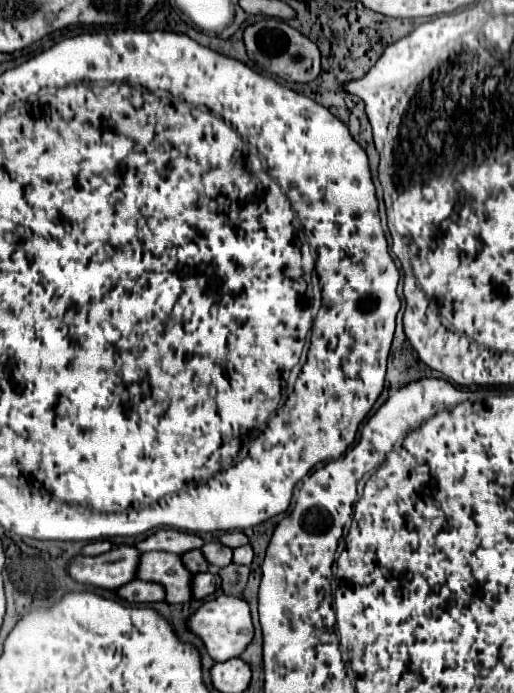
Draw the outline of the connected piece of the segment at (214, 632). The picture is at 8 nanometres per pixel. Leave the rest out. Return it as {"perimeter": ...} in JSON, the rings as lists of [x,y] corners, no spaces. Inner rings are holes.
{"perimeter":[[[218,596],[218,598],[214,598],[214,600],[208,600],[208,602],[204,602],[188,620],[186,620],[186,626],[188,626],[188,630],[192,632],[192,634],[196,634],[202,642],[204,642],[204,646],[206,646],[206,650],[208,650],[208,654],[210,654],[210,658],[214,660],[214,662],[224,662],[224,660],[228,660],[228,658],[236,658],[236,656],[240,656],[242,652],[244,652],[244,648],[248,646],[248,642],[252,640],[252,636],[254,636],[254,626],[252,626],[252,618],[250,618],[250,608],[248,608],[248,604],[242,600],[242,598],[238,598],[238,596]]]}

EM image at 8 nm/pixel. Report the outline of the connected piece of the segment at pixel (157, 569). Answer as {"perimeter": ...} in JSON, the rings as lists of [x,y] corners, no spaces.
{"perimeter":[[[144,552],[136,568],[136,580],[162,584],[166,588],[168,604],[182,604],[192,598],[188,590],[188,582],[192,580],[192,574],[184,570],[178,554]]]}

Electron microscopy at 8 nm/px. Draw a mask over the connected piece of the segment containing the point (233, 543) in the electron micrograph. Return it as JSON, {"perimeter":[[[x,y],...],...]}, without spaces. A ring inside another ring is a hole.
{"perimeter":[[[226,532],[222,536],[216,538],[220,544],[228,546],[228,548],[236,548],[236,546],[242,546],[242,544],[248,544],[248,538],[242,534],[242,532]]]}

